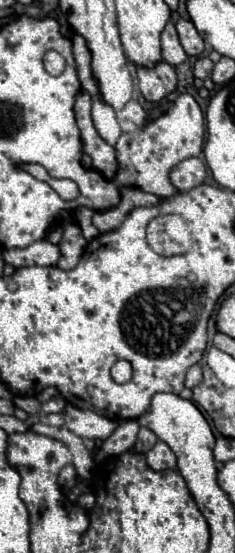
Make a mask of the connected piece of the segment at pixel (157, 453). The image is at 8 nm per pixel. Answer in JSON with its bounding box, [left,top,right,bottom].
[146,442,176,472]

